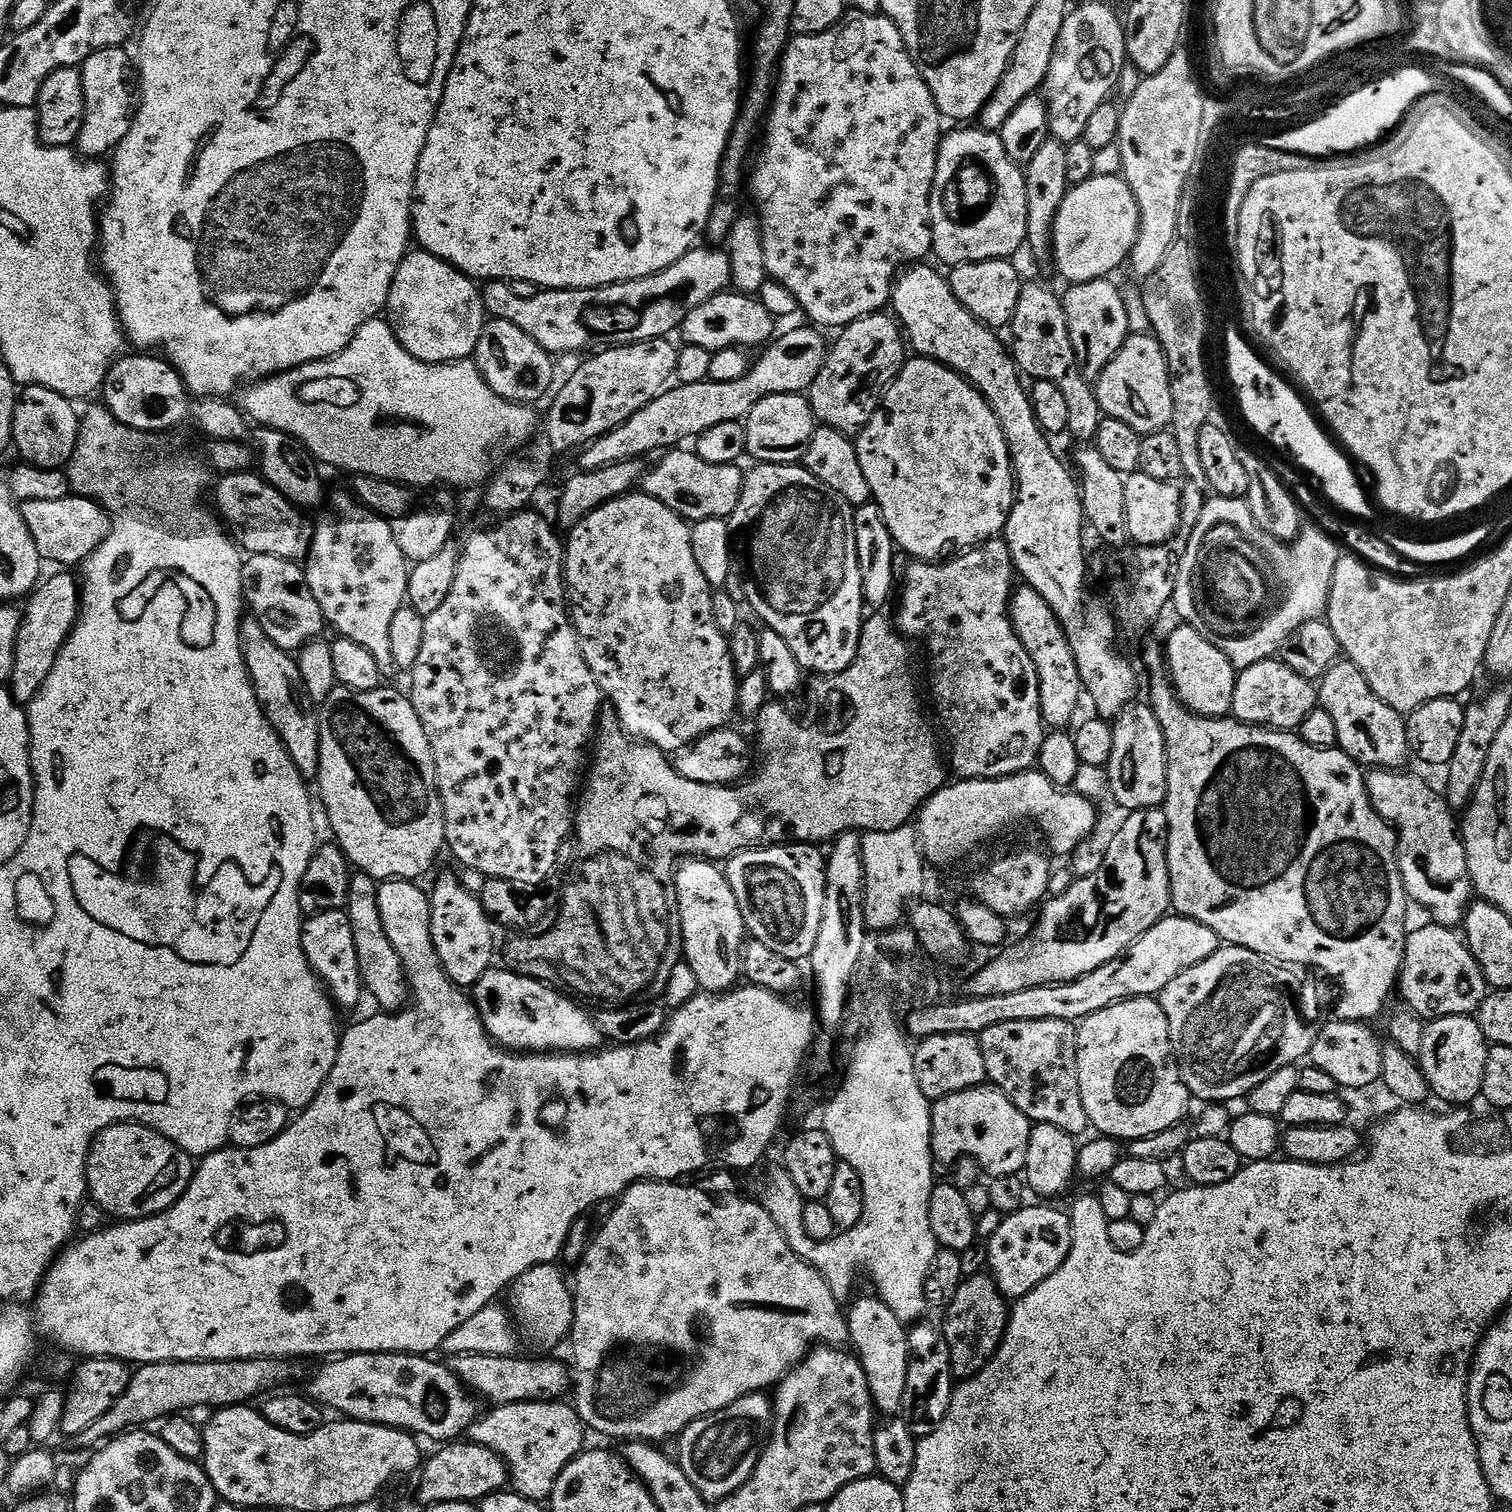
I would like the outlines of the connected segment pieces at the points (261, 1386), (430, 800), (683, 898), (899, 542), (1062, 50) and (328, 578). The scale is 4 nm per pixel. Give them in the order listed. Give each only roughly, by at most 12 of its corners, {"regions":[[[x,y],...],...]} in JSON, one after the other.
{"regions":[[[287,1360],[139,1365],[82,1430],[92,1450],[187,1408],[248,1404],[292,1376]],[[337,686],[320,796],[353,869],[419,881],[446,848],[411,699]],[[715,863],[676,869],[682,956],[704,994],[730,992],[746,929]],[[909,359],[854,443],[893,545],[940,562],[1016,500],[983,394]],[[1080,4],[1042,89],[1051,139],[1083,140],[1127,60],[1124,22]],[[345,492],[303,565],[325,621],[395,673],[410,562]]]}

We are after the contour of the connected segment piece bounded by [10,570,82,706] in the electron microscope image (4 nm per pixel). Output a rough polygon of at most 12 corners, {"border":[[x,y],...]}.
{"border":[[71,571],[36,585],[22,608],[10,691],[42,690],[80,616]]}

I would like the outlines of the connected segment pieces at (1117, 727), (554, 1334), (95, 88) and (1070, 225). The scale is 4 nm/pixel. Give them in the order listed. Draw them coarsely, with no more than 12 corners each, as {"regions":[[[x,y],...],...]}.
{"regions":[[[1144,702],[1115,717],[1111,799],[1128,812],[1168,798],[1162,726]],[[556,1264],[509,1289],[517,1323],[544,1350],[569,1337],[575,1295]],[[100,48],[80,73],[84,121],[75,147],[104,158],[130,134],[138,68]],[[1123,175],[1069,187],[1051,259],[1069,285],[1113,275],[1140,229]]]}

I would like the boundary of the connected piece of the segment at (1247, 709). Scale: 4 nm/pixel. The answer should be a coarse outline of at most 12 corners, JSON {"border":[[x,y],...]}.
{"border":[[1271,658],[1238,672],[1231,715],[1296,730],[1317,685]]}

